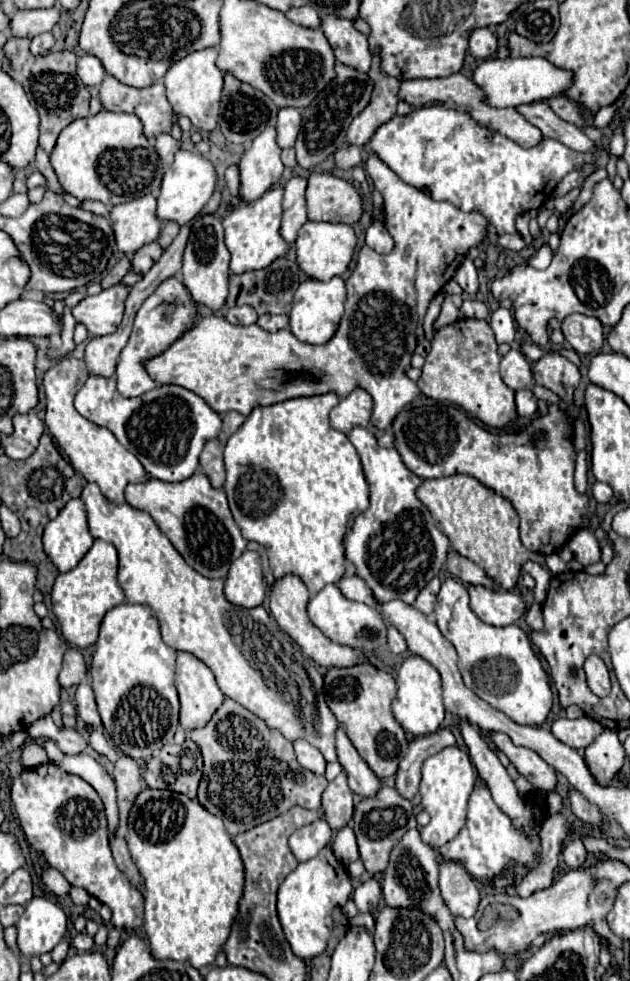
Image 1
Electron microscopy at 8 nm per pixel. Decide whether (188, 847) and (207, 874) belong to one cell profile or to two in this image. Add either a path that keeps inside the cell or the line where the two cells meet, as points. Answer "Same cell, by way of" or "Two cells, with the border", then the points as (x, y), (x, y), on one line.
Same cell, by way of (197, 860)

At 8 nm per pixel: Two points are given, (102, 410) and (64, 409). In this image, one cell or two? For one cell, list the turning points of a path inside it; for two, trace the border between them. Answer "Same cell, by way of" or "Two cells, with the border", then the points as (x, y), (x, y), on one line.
Two cells, with the border (89, 375), (84, 387), (80, 388), (80, 391), (76, 394), (74, 400), (76, 410), (84, 418), (90, 420), (90, 422), (108, 428), (122, 445)

